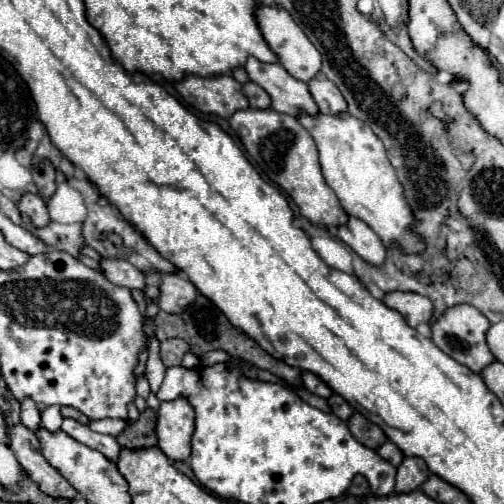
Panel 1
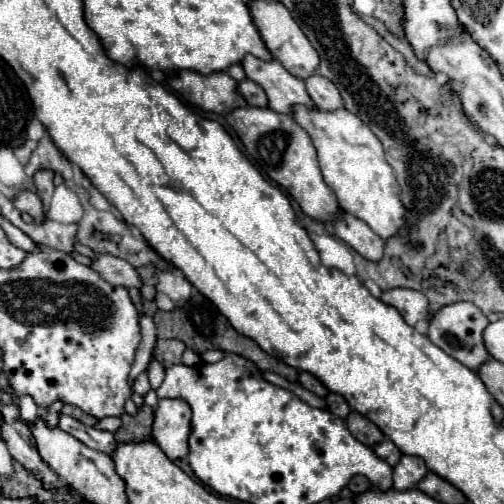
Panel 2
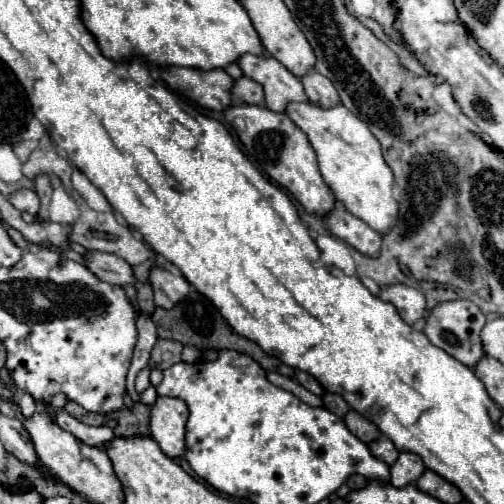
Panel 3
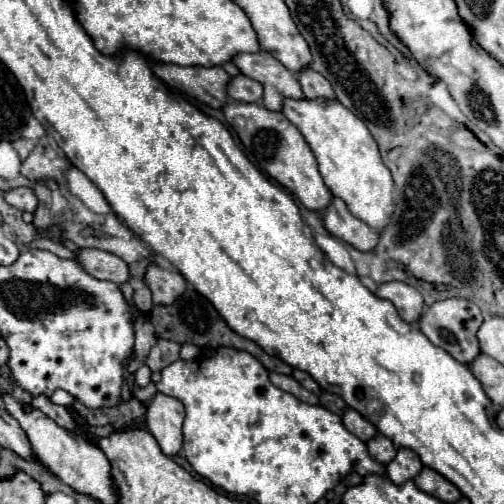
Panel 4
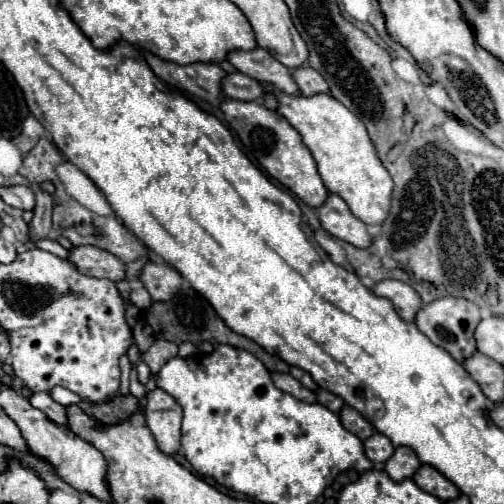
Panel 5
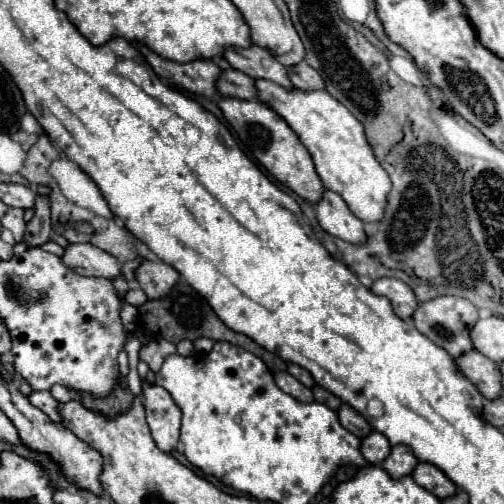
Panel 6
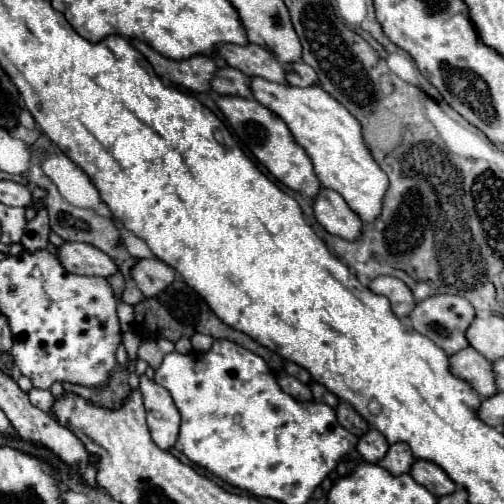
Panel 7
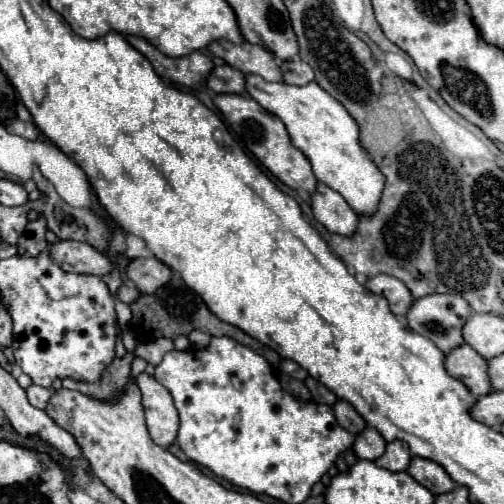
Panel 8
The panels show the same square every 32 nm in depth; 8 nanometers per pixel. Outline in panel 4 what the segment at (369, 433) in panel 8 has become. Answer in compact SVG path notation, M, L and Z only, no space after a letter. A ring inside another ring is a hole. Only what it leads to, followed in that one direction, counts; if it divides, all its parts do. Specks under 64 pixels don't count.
M376 434L372 440L368 440L366 448L368 448L368 454L376 462L380 462L380 464L388 464L396 456L394 444L386 436L382 436L382 434Z

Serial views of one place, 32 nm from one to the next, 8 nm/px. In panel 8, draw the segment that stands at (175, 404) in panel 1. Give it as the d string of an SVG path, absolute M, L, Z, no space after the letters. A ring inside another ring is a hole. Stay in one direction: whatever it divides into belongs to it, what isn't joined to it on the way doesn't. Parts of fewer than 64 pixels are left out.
M142 372L136 382L142 390L142 406L152 440L160 446L170 446L178 432L178 412L170 392L146 372Z

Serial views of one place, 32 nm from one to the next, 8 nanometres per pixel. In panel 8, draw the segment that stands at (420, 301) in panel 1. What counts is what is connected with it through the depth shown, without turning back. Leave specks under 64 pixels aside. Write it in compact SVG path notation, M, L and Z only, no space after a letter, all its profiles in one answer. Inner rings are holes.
M380 274L380 276L368 278L366 288L378 296L384 296L390 302L390 310L396 316L404 316L412 304L410 290L400 280L396 280L394 276Z

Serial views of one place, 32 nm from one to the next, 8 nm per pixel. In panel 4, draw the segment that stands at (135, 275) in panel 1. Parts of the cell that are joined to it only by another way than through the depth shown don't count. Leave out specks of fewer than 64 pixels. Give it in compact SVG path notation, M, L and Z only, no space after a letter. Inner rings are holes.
M80 248L74 260L84 268L84 272L94 278L110 280L114 284L128 282L128 264L110 252L96 248Z

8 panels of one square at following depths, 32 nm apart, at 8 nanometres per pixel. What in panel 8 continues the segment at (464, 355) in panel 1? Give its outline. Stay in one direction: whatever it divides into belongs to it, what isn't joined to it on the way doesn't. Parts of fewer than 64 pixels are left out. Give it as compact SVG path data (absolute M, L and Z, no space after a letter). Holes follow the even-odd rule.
M428 294L428 296L416 298L412 302L410 310L406 312L406 322L414 332L430 338L444 354L448 354L456 346L464 344L460 330L462 330L466 318L470 316L470 312L472 312L472 308L468 306L468 302L458 294Z

